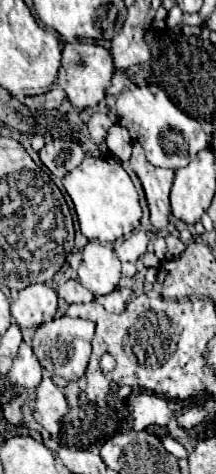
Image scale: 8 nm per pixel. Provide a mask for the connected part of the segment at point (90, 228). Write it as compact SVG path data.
M87 151L81 165L77 165L71 173L65 175L63 185L75 203L81 233L89 241L99 241L107 245L107 243L121 241L131 231L139 229L141 203L139 203L137 189L131 177L127 175L127 171L121 167L121 163L115 161L109 153Z

